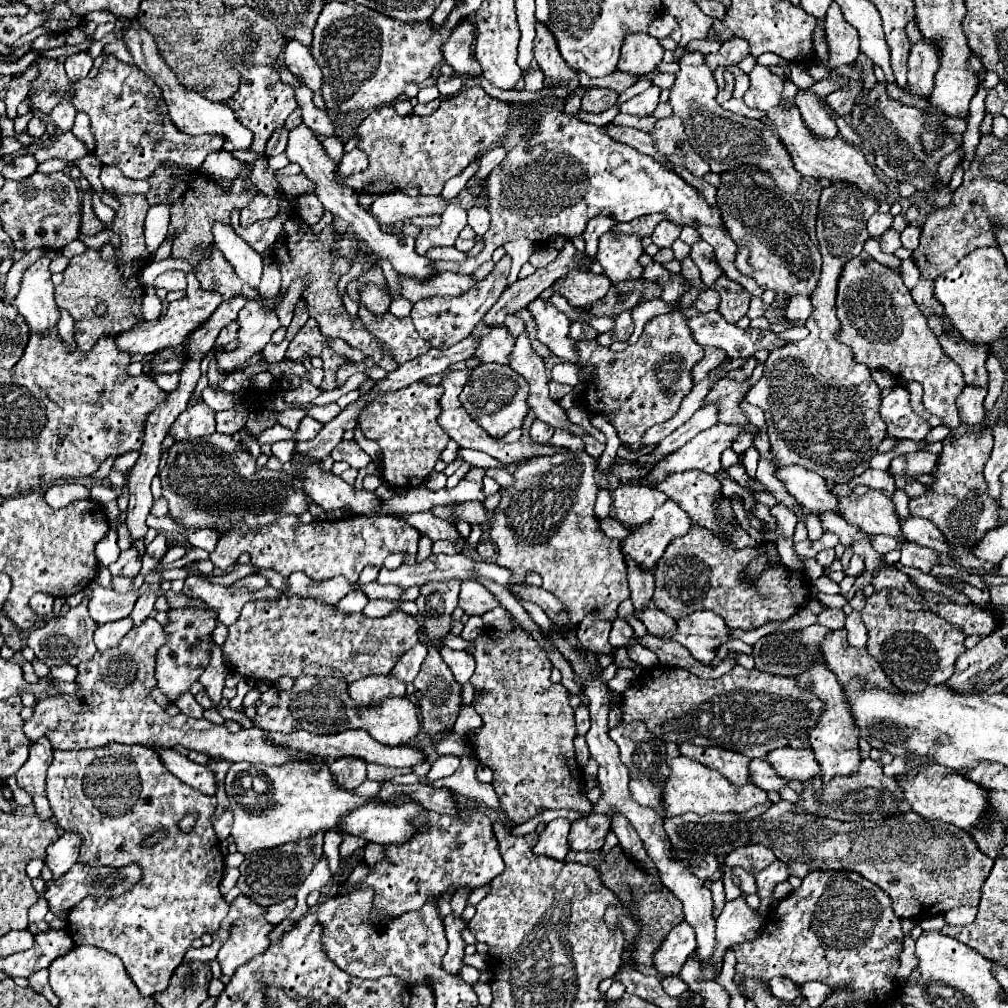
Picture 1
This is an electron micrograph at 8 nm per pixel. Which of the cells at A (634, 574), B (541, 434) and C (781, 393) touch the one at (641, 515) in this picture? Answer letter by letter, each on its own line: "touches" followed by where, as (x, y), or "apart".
A: apart
B: apart
C: apart

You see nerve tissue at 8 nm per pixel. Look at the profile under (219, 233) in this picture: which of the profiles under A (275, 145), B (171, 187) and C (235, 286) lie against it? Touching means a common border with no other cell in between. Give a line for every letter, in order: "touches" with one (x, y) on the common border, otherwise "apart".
A: apart
B: touches (212, 228)
C: touches (233, 268)

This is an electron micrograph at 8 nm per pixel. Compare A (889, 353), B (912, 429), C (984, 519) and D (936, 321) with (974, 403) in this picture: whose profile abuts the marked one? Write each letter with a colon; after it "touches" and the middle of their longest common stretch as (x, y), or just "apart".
A: touches (957, 407)
B: apart
C: touches (976, 428)
D: touches (976, 385)

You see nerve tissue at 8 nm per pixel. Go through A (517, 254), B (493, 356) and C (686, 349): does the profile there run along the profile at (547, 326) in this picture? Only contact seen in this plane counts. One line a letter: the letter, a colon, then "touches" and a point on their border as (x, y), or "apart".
A: apart
B: apart
C: touches (576, 351)

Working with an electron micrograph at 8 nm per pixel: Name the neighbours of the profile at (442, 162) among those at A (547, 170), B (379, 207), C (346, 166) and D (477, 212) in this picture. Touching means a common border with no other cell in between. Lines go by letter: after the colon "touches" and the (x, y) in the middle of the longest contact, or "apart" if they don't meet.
A: touches (506, 132)
B: touches (389, 192)
C: touches (359, 171)
D: apart

